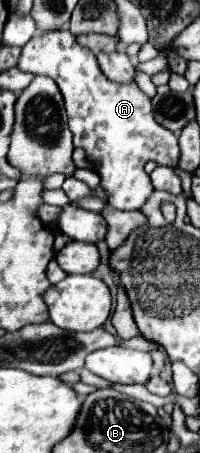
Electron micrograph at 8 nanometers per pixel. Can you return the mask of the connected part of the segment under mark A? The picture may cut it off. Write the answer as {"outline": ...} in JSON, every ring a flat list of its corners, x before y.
{"outline":[[69,29,37,31,23,47,17,69,33,75,49,75,59,85,69,115,73,145,81,147,89,161,93,161,99,177,103,175,107,203,115,209,139,209,154,191,144,170,145,163,153,159,159,165,175,165,179,145,175,133,155,121,151,99,139,89,135,79,127,85,109,81,95,53,79,45]]}

